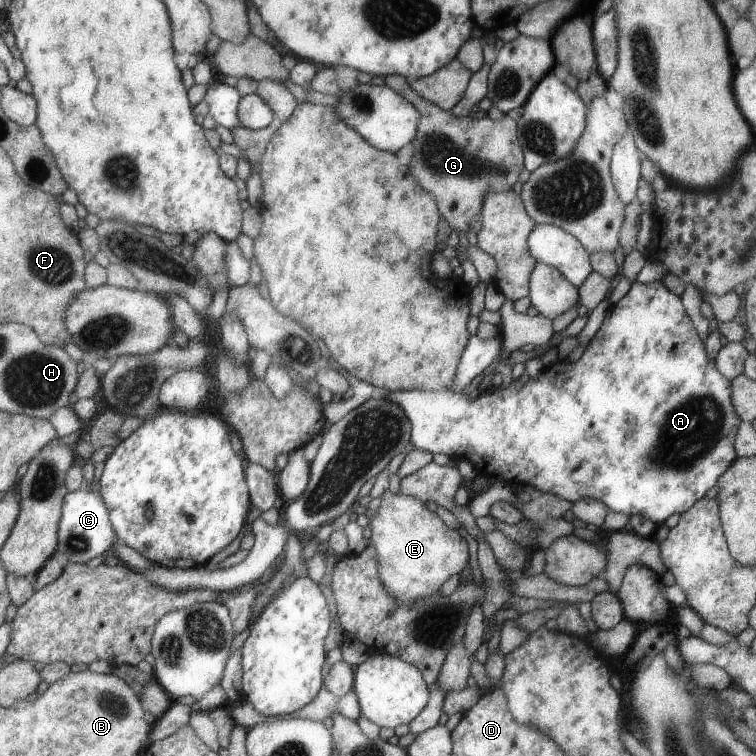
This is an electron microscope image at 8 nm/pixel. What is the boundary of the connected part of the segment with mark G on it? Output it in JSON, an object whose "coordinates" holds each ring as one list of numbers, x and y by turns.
{"coordinates":[[388,75,385,84,409,99,421,114,417,136,411,142,414,153,410,170,418,174,418,182,436,198,442,216,453,230,478,232,483,225,481,208,486,193,492,189,512,189,524,168,525,154,522,154,518,144,517,123,508,116,499,121,488,116,483,119,474,118,473,115,455,117,451,111,442,110,418,94,402,75]]}

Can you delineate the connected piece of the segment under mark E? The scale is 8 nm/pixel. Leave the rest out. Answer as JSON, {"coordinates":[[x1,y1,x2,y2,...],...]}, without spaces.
{"coordinates":[[386,489,381,496,379,509,372,517,370,528,372,528,370,542,378,554,379,577,382,578,387,591,399,603,412,602,438,592,438,588,448,578,454,574,460,575,460,572,466,568,468,546,466,546,464,536,460,536,456,529,449,528,444,524,436,512,430,512,416,497,400,493,393,494,389,489]]}

